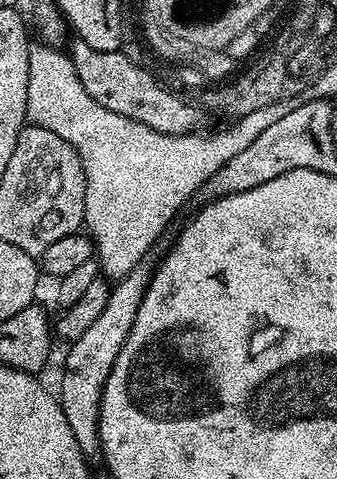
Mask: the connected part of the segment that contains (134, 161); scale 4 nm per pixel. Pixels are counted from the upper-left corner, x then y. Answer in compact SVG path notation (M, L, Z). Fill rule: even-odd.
M33 45L30 46L27 72L27 105L25 118L34 127L42 127L43 129L51 129L53 133L59 133L59 137L63 137L63 141L67 141L67 145L71 145L71 149L75 149L75 153L79 153L79 161L83 165L83 173L85 174L85 221L84 226L87 228L88 234L91 236L95 248L95 258L99 264L99 271L106 280L116 281L124 277L127 273L131 273L131 269L135 269L142 264L145 253L152 247L153 242L161 233L161 229L172 219L173 214L196 193L197 190L204 188L208 184L209 178L215 173L219 173L219 169L223 169L223 165L227 165L227 161L231 161L231 157L239 157L239 153L243 153L243 149L247 149L247 145L251 141L255 141L257 131L249 128L250 120L245 117L238 118L234 127L225 127L222 131L213 131L210 135L201 135L202 133L190 133L187 135L168 135L161 133L155 129L151 129L147 125L143 125L139 121L131 121L131 117L123 117L123 113L111 113L111 109L103 109L103 105L99 105L99 101L95 101L91 97L91 93L87 93L87 89L83 89L83 81L79 81L79 73L75 73L75 65L69 60L68 54L64 50L58 49L53 45Z

